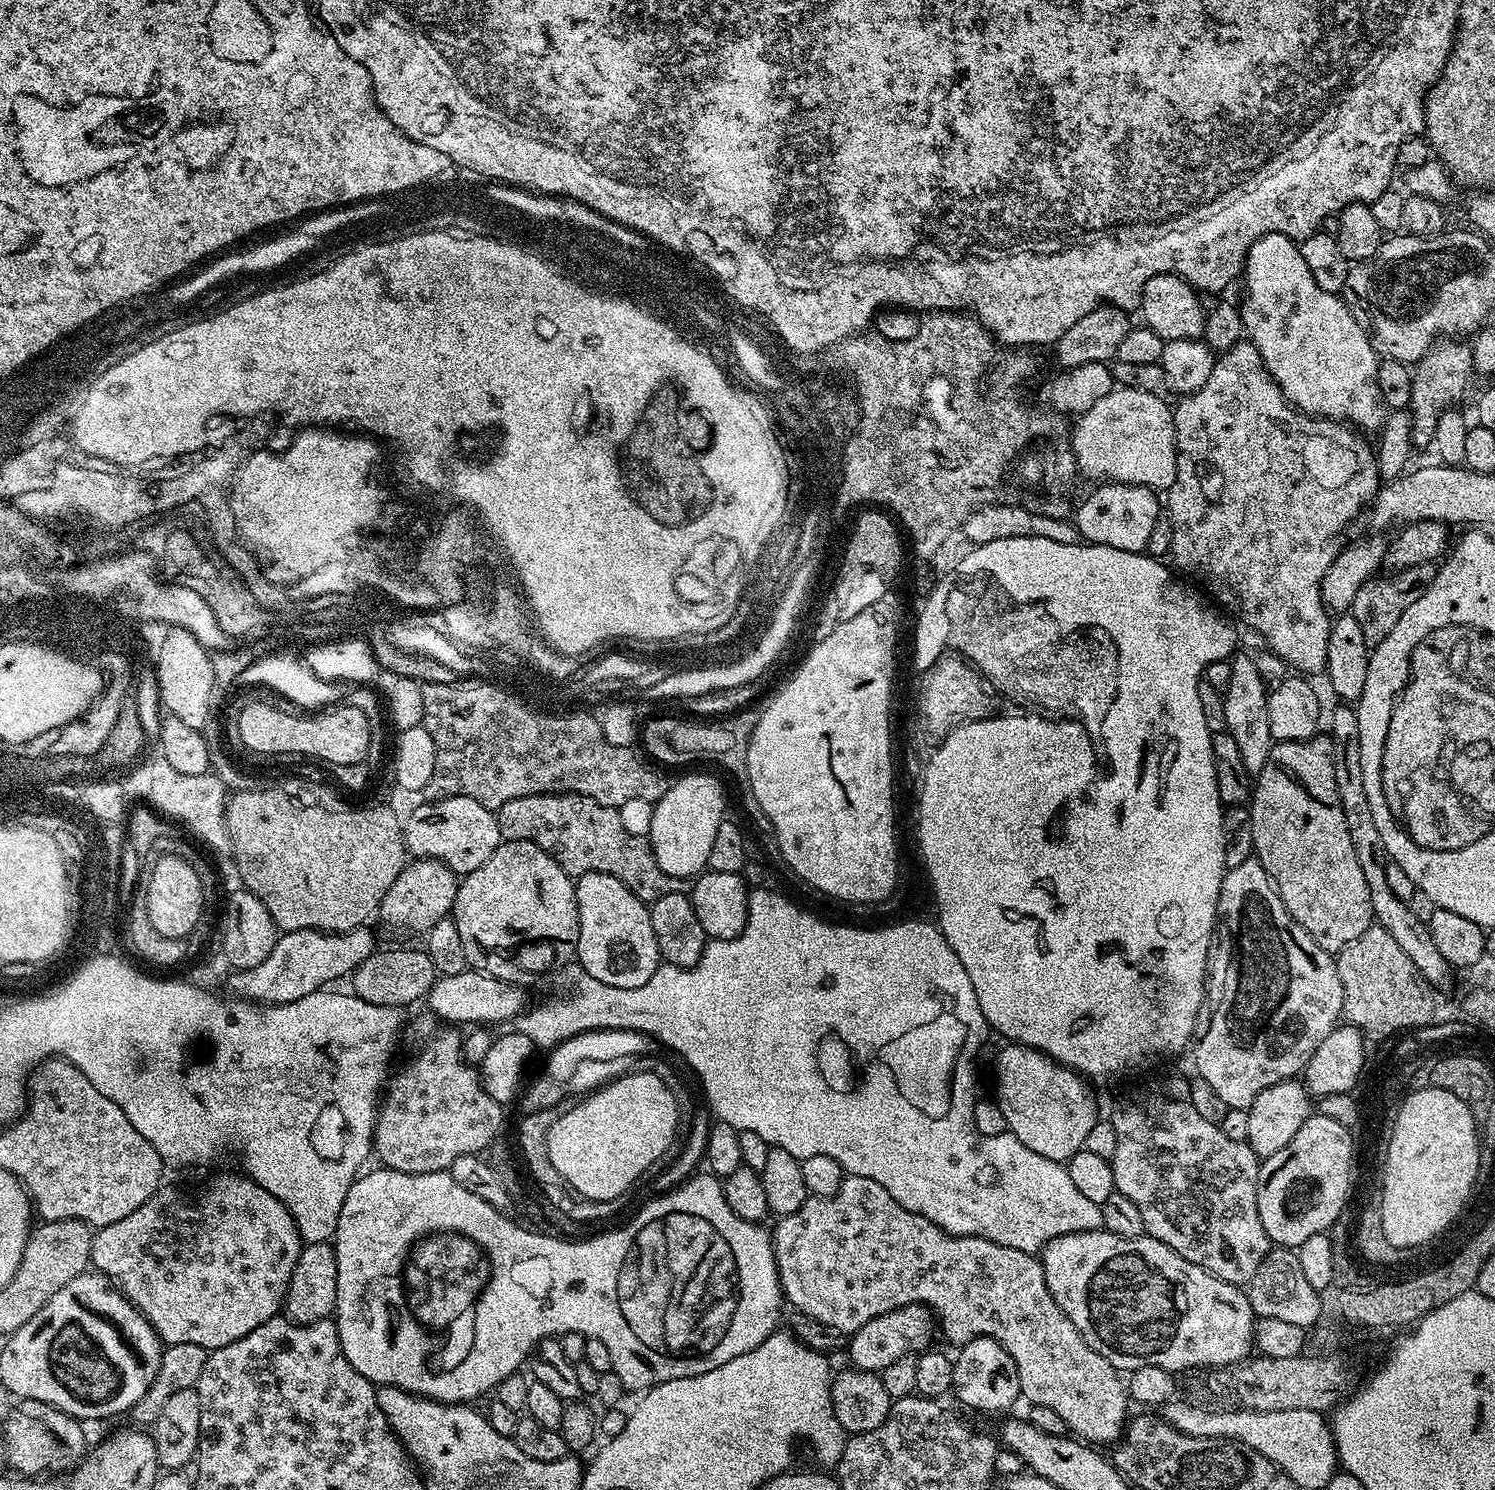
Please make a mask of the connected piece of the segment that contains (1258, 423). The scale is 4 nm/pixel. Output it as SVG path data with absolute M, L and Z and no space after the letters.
M1245 338L1239 340L1233 348L1227 348L1225 352L1219 353L1216 356L1216 365L1214 370L1210 370L1210 378L1206 378L1206 383L1202 385L1202 390L1197 392L1189 392L1183 397L1184 400L1180 405L1175 405L1172 413L1172 421L1176 427L1176 477L1172 483L1172 487L1167 489L1166 492L1166 511L1169 518L1172 520L1174 526L1174 538L1172 539L1172 551L1170 553L1171 559L1176 559L1175 567L1181 568L1184 572L1189 572L1196 580L1201 580L1222 603L1225 604L1225 609L1233 608L1286 663L1300 674L1309 674L1308 672L1320 672L1323 673L1326 669L1326 646L1330 646L1330 630L1332 629L1333 617L1330 615L1327 608L1324 607L1324 599L1320 593L1320 587L1322 586L1322 578L1326 578L1326 570L1332 562L1334 562L1338 553L1340 553L1342 544L1341 541L1336 541L1340 536L1340 531L1355 518L1356 515L1363 513L1367 509L1368 505L1372 503L1372 497L1380 491L1382 487L1382 479L1379 474L1379 466L1377 464L1377 453L1374 451L1373 445L1368 445L1369 437L1365 435L1363 431L1357 430L1353 425L1345 422L1344 420L1333 420L1331 418L1313 418L1308 415L1307 412L1301 412L1300 409L1292 407L1286 397L1284 397L1284 391L1280 389L1280 384L1273 376L1268 373L1266 366L1262 362L1262 358L1252 341Z

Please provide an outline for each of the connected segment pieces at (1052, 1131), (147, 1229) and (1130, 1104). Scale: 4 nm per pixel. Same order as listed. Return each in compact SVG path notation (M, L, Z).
M1011 1042L996 1056L996 1093L1002 1114L1008 1123L1008 1132L1022 1142L1022 1146L1030 1146L1034 1154L1042 1154L1042 1158L1066 1162L1072 1155L1083 1149L1086 1134L1090 1134L1090 1126L1098 1119L1096 1100L1092 1097L1089 1081L1080 1073L1072 1071L1065 1064L1049 1058L1045 1052L1037 1048L1027 1048L1024 1044Z
M224 1172L221 1176L214 1177L201 1192L196 1192L193 1196L187 1196L176 1188L161 1187L160 1191L152 1195L149 1200L142 1202L142 1206L138 1206L134 1214L126 1214L126 1218L118 1218L118 1222L99 1229L92 1237L90 1264L95 1271L107 1276L124 1293L128 1301L152 1324L152 1328L160 1335L165 1345L194 1342L194 1346L211 1350L230 1346L230 1342L238 1342L238 1338L246 1338L250 1330L258 1330L262 1322L281 1315L288 1299L290 1278L294 1274L294 1266L300 1257L301 1247L300 1232L296 1229L294 1218L277 1196L270 1194L270 1190L263 1188L247 1174L239 1176L236 1172Z
M1168 1076L1164 1081L1156 1080L1153 1084L1148 1084L1145 1088L1130 1093L1117 1106L1116 1113L1111 1113L1110 1119L1118 1134L1118 1150L1114 1150L1112 1159L1114 1186L1116 1191L1126 1194L1126 1198L1130 1198L1134 1206L1138 1206L1138 1210L1142 1213L1145 1233L1154 1237L1158 1242L1170 1246L1170 1250L1186 1258L1186 1262L1194 1262L1194 1266L1202 1266L1202 1270L1214 1274L1214 1278L1227 1284L1247 1285L1248 1281L1254 1278L1254 1274L1258 1274L1258 1266L1262 1266L1262 1258L1266 1258L1266 1254L1273 1247L1271 1238L1266 1234L1266 1226L1262 1226L1262 1218L1258 1218L1258 1174L1262 1160L1254 1154L1247 1140L1234 1142L1234 1138L1226 1138L1226 1134L1222 1134L1219 1124L1206 1122L1206 1118L1202 1118L1202 1114L1194 1110L1194 1102L1190 1102L1188 1080L1180 1076Z

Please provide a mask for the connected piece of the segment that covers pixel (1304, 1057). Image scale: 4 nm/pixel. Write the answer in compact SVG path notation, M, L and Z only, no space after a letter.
M1253 858L1242 862L1242 866L1234 866L1225 871L1220 891L1220 905L1216 914L1218 931L1214 936L1214 951L1210 956L1210 967L1204 990L1204 1005L1198 1014L1196 1034L1190 1045L1190 1053L1192 1052L1193 1058L1196 1059L1195 1071L1203 1080L1210 1082L1210 1086L1217 1092L1218 1098L1222 1098L1222 1102L1226 1102L1228 1109L1246 1110L1254 1102L1254 1098L1258 1098L1258 1094L1262 1094L1262 1090L1266 1090L1266 1086L1274 1086L1278 1082L1291 1080L1303 1073L1314 1050L1318 1050L1318 1045L1322 1043L1322 1038L1326 1038L1326 1034L1330 1034L1330 1030L1334 1030L1341 1023L1344 1011L1344 991L1342 990L1342 978L1338 978L1333 953L1322 950L1322 946L1318 946L1318 942L1314 942L1314 938L1310 938L1310 934L1306 934L1306 930L1302 930L1302 926L1298 926L1298 922L1294 922L1294 918L1282 902L1280 891L1276 889L1276 885L1268 877L1268 871L1260 865L1259 860Z

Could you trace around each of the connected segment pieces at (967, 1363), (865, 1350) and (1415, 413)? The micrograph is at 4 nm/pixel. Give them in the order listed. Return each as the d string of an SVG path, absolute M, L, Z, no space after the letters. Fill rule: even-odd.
M975 1336L970 1342L959 1345L957 1352L960 1353L955 1353L952 1362L954 1382L951 1395L957 1396L966 1407L976 1412L1004 1412L1021 1399L1018 1366L1014 1366L1014 1358L1010 1358L997 1340L989 1336Z
M907 1304L898 1310L890 1310L886 1314L882 1314L878 1318L870 1318L870 1322L866 1322L866 1326L862 1326L857 1332L851 1333L849 1342L846 1344L846 1352L848 1348L848 1356L851 1367L860 1368L863 1372L874 1372L879 1374L886 1366L891 1366L898 1358L909 1354L919 1354L925 1350L931 1349L932 1335L937 1335L938 1324L934 1319L932 1311L925 1308L922 1304Z
M1440 338L1429 348L1428 353L1416 361L1412 368L1412 443L1431 445L1439 416L1456 404L1455 400L1468 388L1468 379L1474 376L1472 345L1460 338Z

